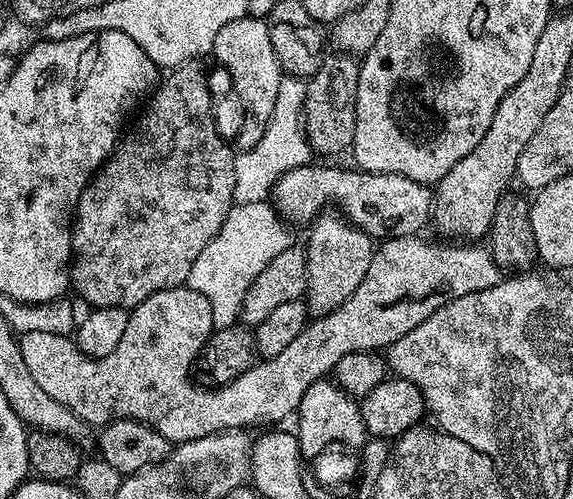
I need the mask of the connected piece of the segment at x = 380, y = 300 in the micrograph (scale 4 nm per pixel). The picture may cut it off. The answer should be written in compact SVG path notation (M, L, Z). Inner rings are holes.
M408 235L384 240L374 250L367 277L359 281L359 289L355 289L355 293L351 293L351 297L347 297L347 301L343 301L339 309L314 318L303 329L303 333L299 333L299 337L295 337L295 341L291 341L291 345L287 345L287 349L279 353L279 357L254 362L251 370L243 373L243 377L222 387L210 389L195 382L193 374L197 355L215 328L207 297L203 297L203 293L195 293L195 289L187 285L168 287L159 293L151 293L147 301L132 308L129 311L127 329L123 329L123 338L119 345L115 345L112 353L107 353L107 357L96 359L83 354L76 342L60 330L40 329L20 336L23 362L31 372L31 377L35 377L39 389L47 393L47 397L55 397L59 405L67 405L71 413L90 425L104 425L117 419L134 419L155 429L173 445L216 435L218 431L250 429L256 423L277 425L280 424L277 423L280 419L285 419L288 415L290 418L296 412L299 401L303 401L303 393L307 393L307 389L311 389L315 381L326 378L333 366L342 357L347 357L347 353L387 349L392 343L399 341L399 337L411 333L415 325L423 325L423 321L427 321L427 317L431 317L431 313L435 313L443 305L459 297L467 297L467 293L475 293L479 289L491 289L502 281L503 272L493 260L488 246L477 241L428 243L421 238L425 237Z

